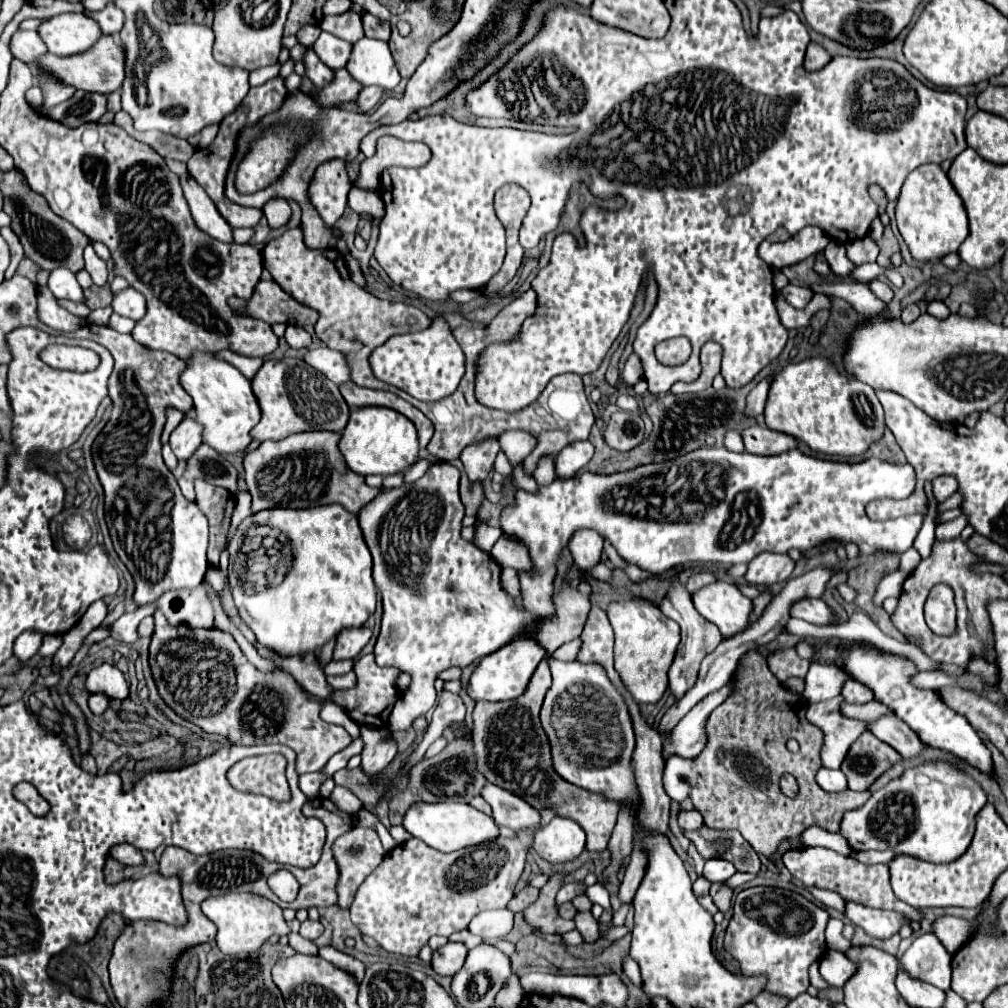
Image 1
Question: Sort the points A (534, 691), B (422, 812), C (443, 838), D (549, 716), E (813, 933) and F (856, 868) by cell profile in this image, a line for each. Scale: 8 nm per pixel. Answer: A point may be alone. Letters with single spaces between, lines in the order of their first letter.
A
B C
D
E
F

